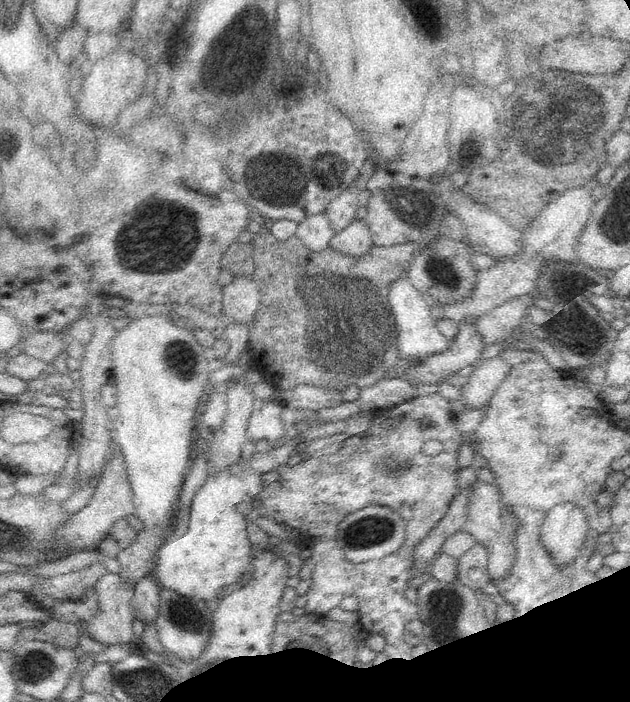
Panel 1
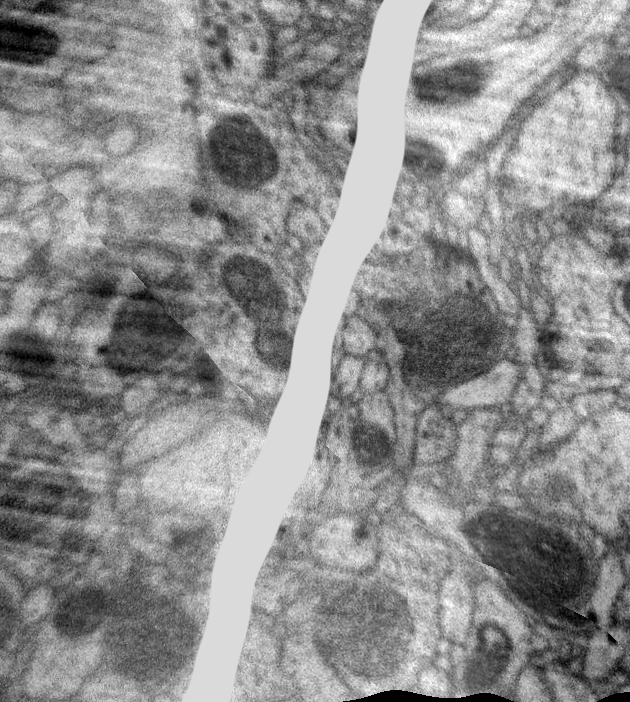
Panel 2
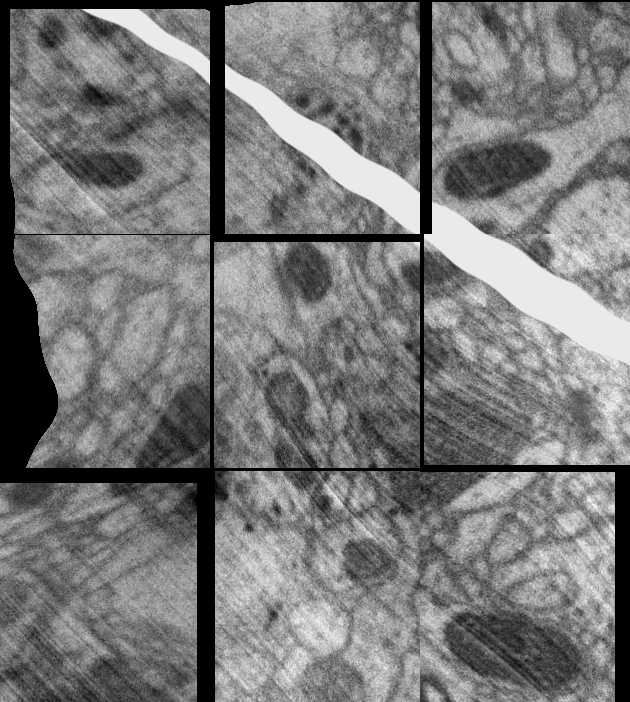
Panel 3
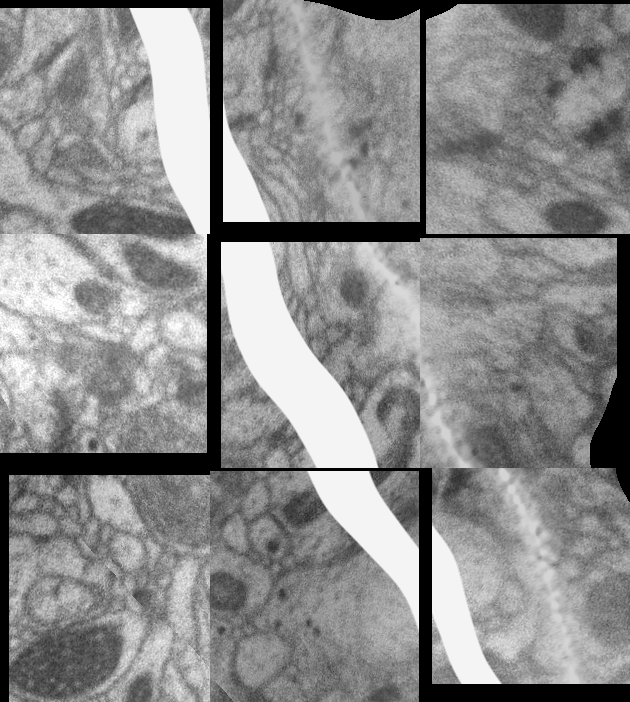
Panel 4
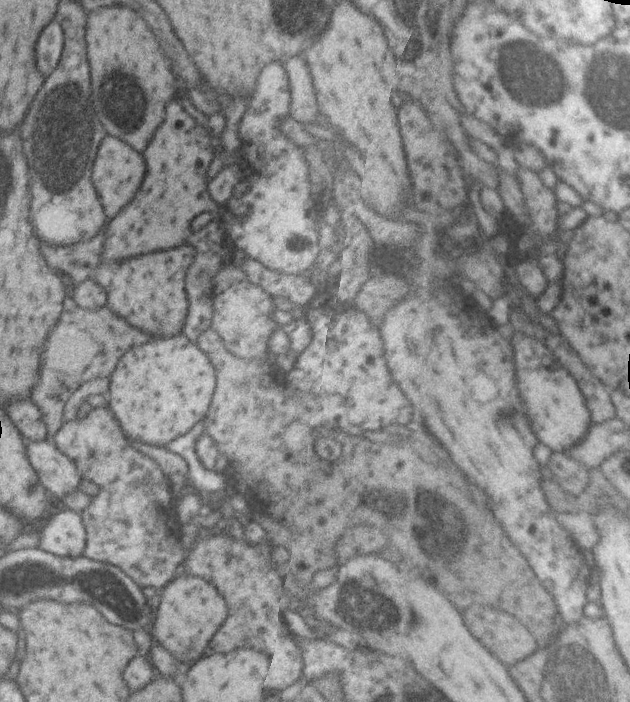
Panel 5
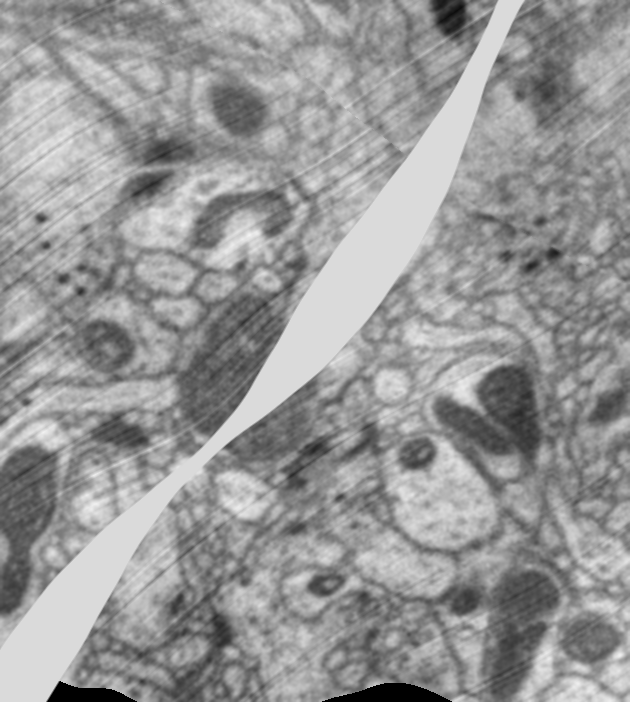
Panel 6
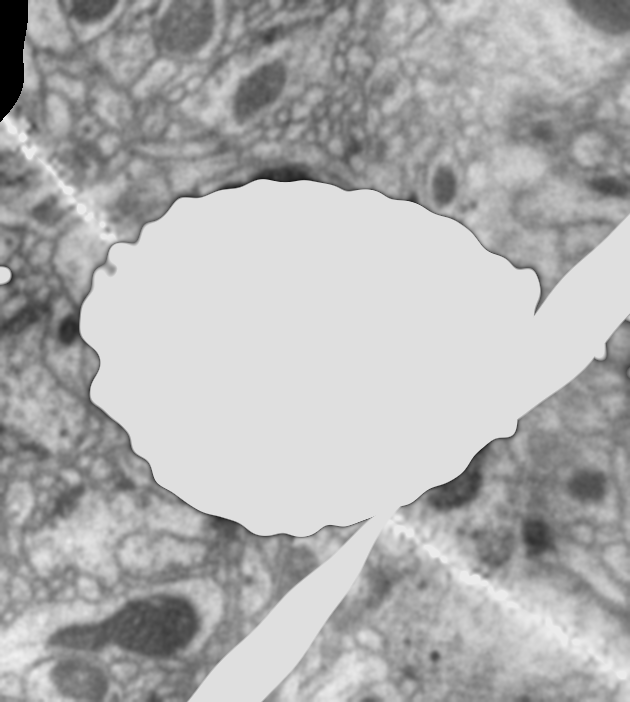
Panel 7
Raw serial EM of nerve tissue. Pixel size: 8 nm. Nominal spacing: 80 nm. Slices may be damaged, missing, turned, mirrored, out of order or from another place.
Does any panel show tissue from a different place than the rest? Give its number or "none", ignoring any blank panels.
5

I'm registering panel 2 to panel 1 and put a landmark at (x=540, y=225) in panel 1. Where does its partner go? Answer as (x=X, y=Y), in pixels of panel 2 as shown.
(x=447, y=568)

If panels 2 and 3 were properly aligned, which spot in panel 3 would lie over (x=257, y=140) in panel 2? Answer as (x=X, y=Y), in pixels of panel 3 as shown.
(x=315, y=261)

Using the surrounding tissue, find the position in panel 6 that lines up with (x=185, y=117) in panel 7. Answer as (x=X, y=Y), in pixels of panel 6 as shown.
(x=580, y=486)

